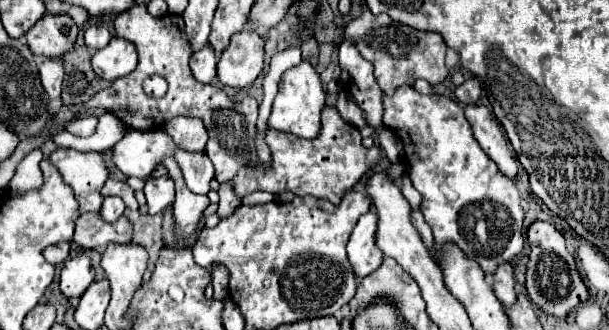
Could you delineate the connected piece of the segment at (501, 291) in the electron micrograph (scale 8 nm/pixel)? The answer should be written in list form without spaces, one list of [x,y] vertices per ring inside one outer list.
[[[499,265],[499,269],[495,269],[493,277],[491,277],[491,283],[493,283],[493,291],[497,295],[497,299],[509,307],[515,303],[515,279],[513,279],[513,265]]]

